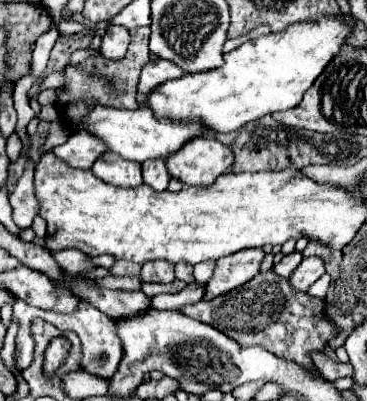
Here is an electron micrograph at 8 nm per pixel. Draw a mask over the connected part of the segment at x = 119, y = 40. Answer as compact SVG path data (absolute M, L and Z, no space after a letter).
M109 26L105 36L103 36L103 46L101 54L107 60L121 60L125 58L129 46L129 32L123 26Z

